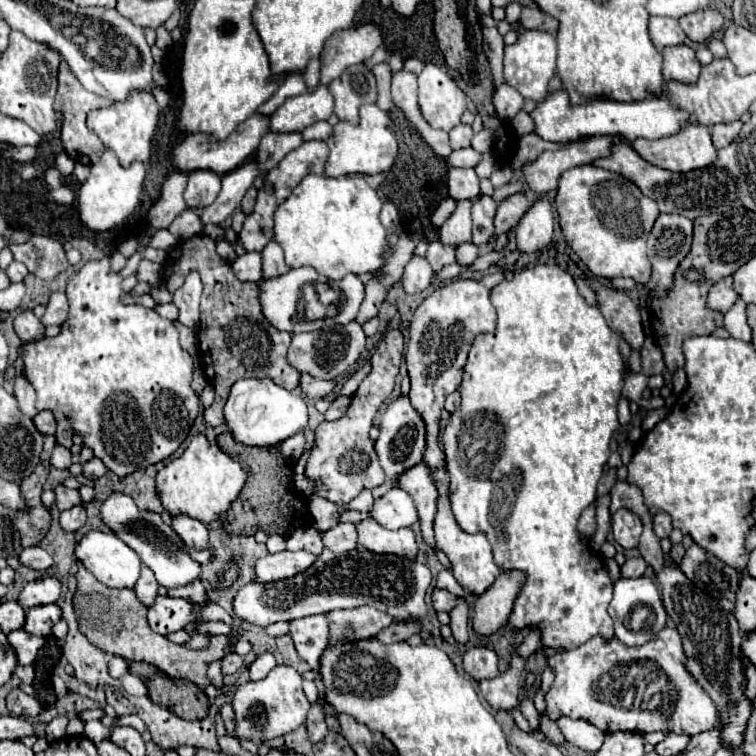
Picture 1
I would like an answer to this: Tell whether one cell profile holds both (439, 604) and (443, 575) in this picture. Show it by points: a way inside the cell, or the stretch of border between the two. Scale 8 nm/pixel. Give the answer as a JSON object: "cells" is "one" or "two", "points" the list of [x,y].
{"cells":"two","points":[[437,587],[439,589],[448,590],[448,592],[455,594],[457,597]]}

